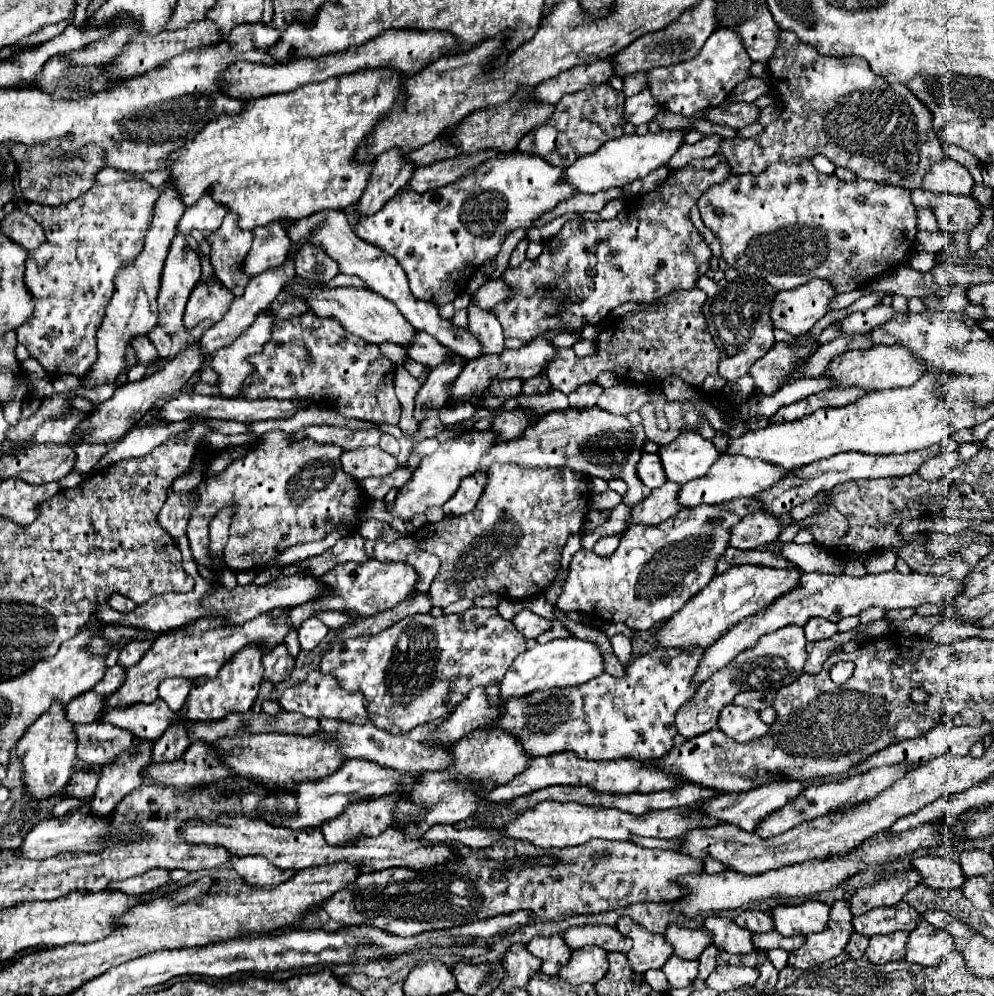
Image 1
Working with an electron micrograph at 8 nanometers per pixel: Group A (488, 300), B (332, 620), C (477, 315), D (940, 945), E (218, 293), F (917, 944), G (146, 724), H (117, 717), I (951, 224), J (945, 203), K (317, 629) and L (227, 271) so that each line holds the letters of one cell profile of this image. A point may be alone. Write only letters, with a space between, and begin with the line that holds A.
A
B
C
D F
E
G H
I J
K
L

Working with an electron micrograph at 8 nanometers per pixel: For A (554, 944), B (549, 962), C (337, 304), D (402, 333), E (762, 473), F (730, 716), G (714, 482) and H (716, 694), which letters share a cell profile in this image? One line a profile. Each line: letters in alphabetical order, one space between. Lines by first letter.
A B
C D
E G
F
H

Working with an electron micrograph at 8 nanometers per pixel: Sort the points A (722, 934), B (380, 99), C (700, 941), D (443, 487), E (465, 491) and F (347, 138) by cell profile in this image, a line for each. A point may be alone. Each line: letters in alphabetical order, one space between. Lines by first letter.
A
B F
C
D
E

